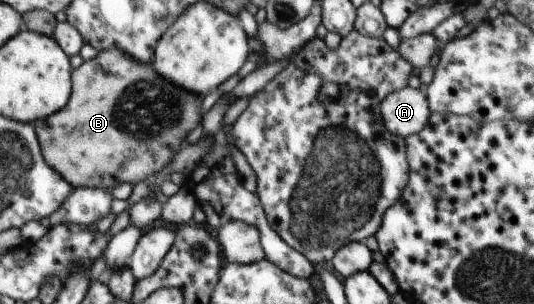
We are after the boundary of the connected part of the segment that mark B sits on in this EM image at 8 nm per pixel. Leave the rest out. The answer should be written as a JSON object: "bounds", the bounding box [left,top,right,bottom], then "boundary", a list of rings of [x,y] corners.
{"bounds":[35,51,198,188],"boundary":[[[99,51],[96,57],[74,68],[76,84],[70,103],[45,120],[35,121],[41,138],[45,161],[74,188],[116,187],[120,181],[142,181],[146,175],[158,173],[180,151],[182,141],[198,125],[198,97],[158,75],[152,65],[138,63],[120,51]]]}

